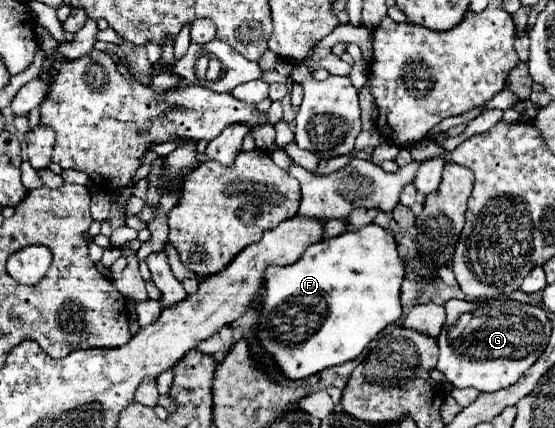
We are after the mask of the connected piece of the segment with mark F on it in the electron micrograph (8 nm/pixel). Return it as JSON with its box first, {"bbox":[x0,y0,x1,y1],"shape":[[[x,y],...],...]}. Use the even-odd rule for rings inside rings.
{"bbox":[259,223,405,379],"shape":[[[377,223],[357,231],[345,231],[339,237],[313,243],[299,261],[287,267],[269,267],[265,271],[265,291],[261,297],[263,311],[259,317],[259,343],[267,349],[279,369],[289,379],[303,379],[321,369],[343,365],[355,359],[371,339],[389,323],[401,317],[401,283],[405,279],[405,261],[397,253],[393,233]]]}

